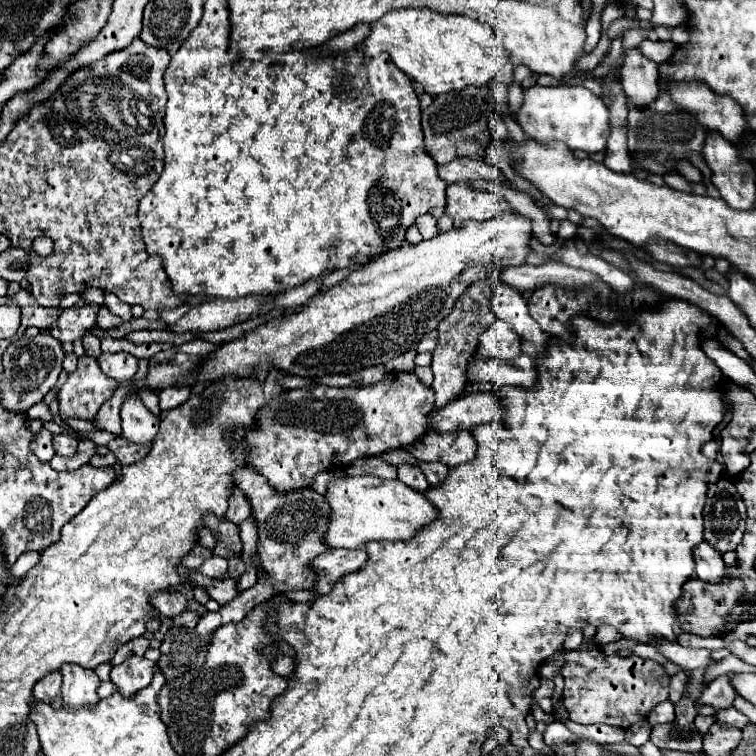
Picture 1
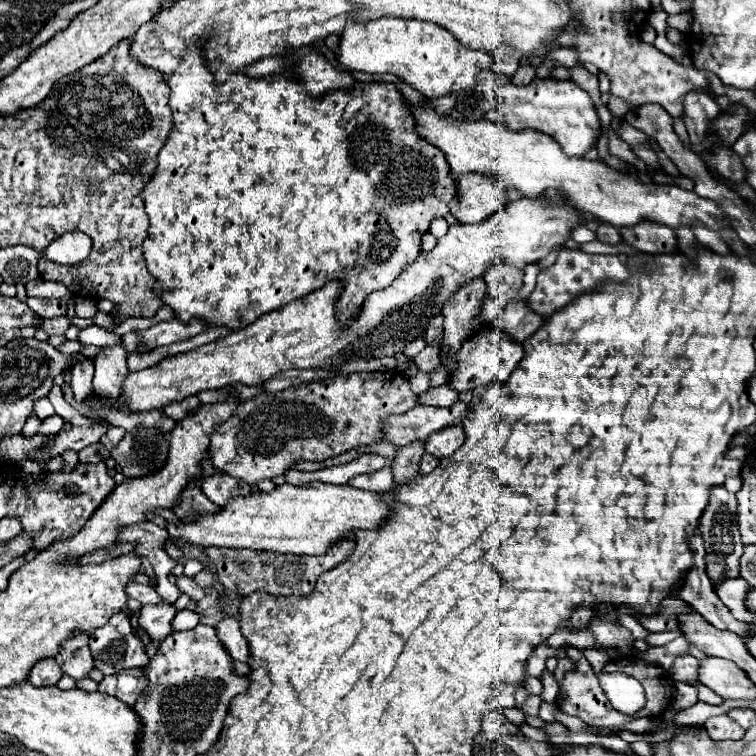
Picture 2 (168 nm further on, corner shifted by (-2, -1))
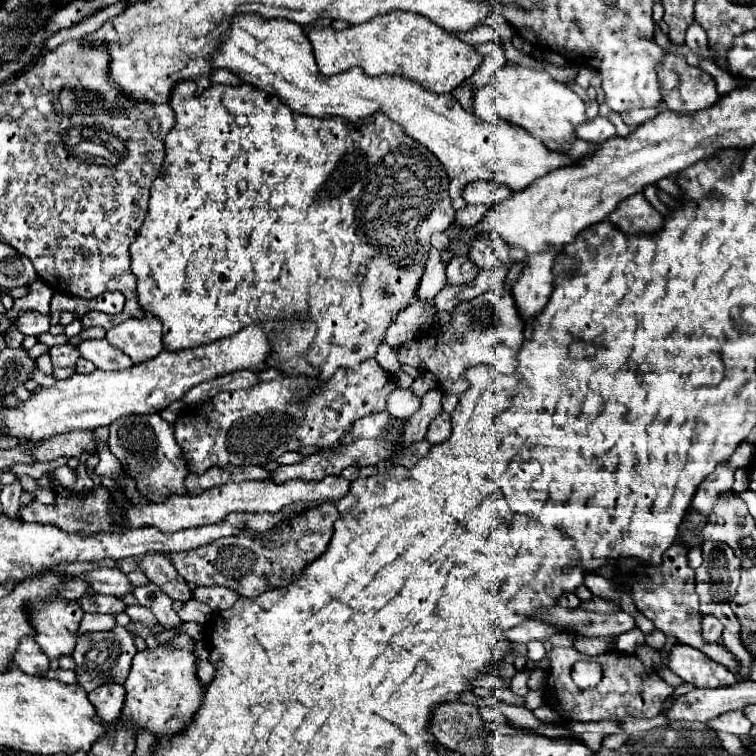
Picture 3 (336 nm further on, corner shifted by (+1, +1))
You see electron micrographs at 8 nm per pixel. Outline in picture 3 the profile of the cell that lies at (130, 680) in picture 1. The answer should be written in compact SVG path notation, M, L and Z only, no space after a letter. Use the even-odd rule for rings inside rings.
M108 682L92 690L88 698L96 706L96 718L100 718L102 722L114 722L120 716L120 710L126 698L126 690L122 684Z

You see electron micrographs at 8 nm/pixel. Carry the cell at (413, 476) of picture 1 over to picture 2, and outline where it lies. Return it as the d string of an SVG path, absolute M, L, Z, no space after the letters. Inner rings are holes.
M415 442L415 444L407 444L407 446L399 448L397 456L393 458L393 466L391 466L397 484L403 484L409 478L417 476L423 452L425 452L423 442Z

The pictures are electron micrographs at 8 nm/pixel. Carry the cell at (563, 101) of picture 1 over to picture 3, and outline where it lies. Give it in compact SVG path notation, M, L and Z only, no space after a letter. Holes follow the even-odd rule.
M504 66L494 74L494 78L486 86L474 90L474 114L476 116L480 116L482 120L488 120L488 122L494 122L494 118L502 118L516 126L524 126L534 138L540 138L542 142L548 142L548 140L554 140L558 144L574 142L576 126L586 122L584 112L586 112L586 106L578 98L578 94L574 94L566 84L550 78L550 74L544 70L538 72L532 68L524 68L524 66Z

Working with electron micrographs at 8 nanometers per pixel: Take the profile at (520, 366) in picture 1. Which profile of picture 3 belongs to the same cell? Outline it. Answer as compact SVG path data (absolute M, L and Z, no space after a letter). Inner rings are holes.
M494 288L470 302L462 302L454 310L454 320L446 332L426 330L414 336L410 342L404 342L398 348L398 360L400 364L422 370L428 368L432 374L436 374L442 392L462 394L468 388L468 380L462 374L472 366L488 364L502 374L512 374L512 370L516 370L516 356L522 348L522 330L524 322L520 322L516 306L512 306L510 290Z

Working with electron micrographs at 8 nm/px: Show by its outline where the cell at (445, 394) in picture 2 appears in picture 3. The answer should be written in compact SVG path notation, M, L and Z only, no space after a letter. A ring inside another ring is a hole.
M396 388L388 396L388 412L396 418L410 418L420 408L420 396L416 396L412 390Z

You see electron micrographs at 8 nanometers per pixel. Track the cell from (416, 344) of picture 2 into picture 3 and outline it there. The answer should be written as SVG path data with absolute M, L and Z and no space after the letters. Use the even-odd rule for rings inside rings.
M431 247L415 297L420 301L433 299L446 283L445 265L442 264L440 252L435 247Z

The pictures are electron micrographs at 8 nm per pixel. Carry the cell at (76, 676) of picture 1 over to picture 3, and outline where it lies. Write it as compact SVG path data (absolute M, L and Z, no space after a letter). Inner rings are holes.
M70 600L32 602L32 626L36 626L36 642L50 660L72 656L78 642L78 628L84 610Z

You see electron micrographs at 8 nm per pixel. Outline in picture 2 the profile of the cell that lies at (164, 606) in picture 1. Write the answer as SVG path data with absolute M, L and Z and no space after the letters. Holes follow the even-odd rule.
M131 582L131 584L127 584L125 592L127 592L127 598L135 598L135 600L139 600L141 604L161 604L159 594L157 594L151 586L147 586L147 584Z

